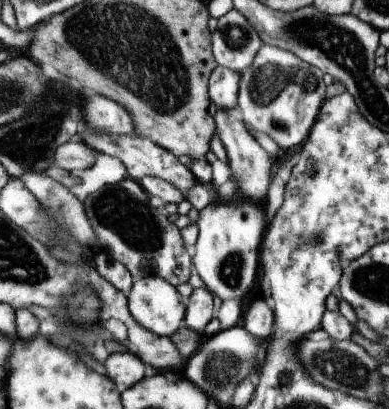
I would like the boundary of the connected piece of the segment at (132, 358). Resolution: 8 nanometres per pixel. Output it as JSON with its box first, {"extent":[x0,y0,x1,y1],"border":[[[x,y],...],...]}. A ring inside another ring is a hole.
{"extent":[103,352,146,389],"border":[[[131,352],[105,356],[103,363],[106,368],[106,375],[115,384],[126,386],[126,389],[135,387],[146,378],[146,365],[140,357]]]}

